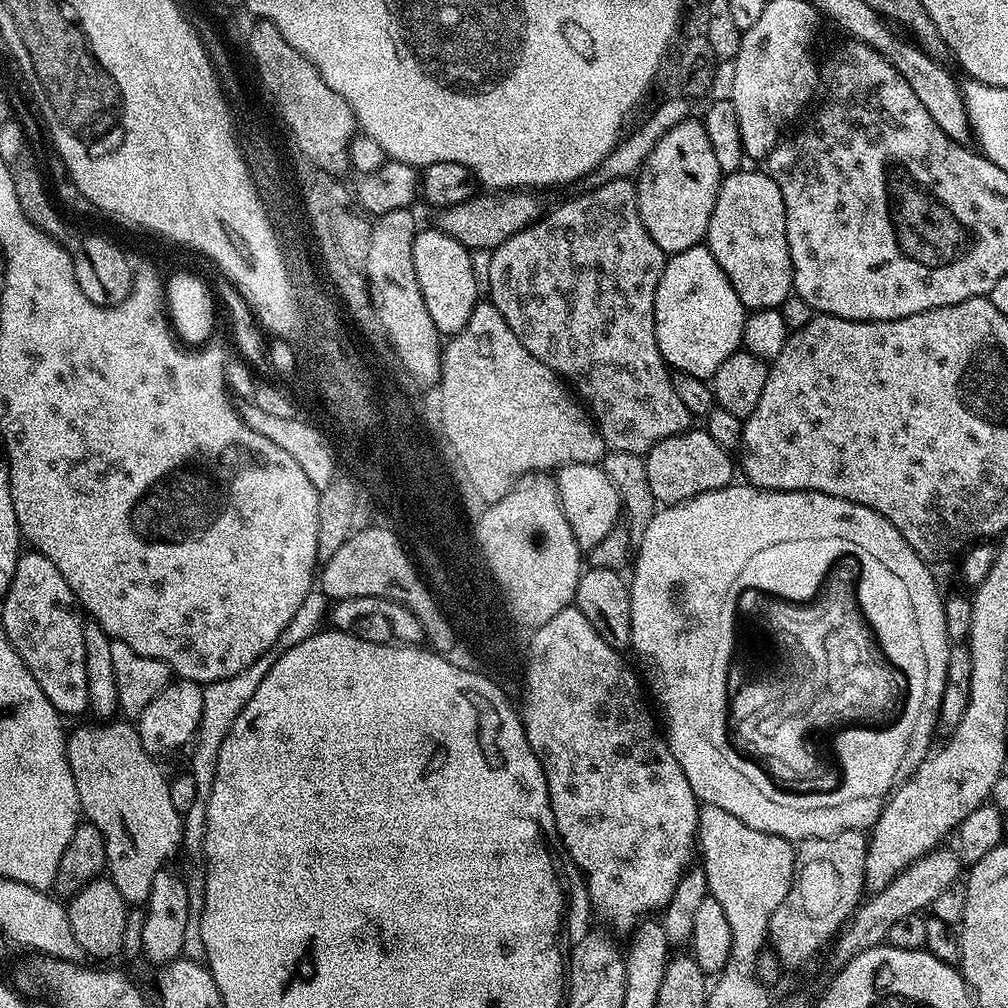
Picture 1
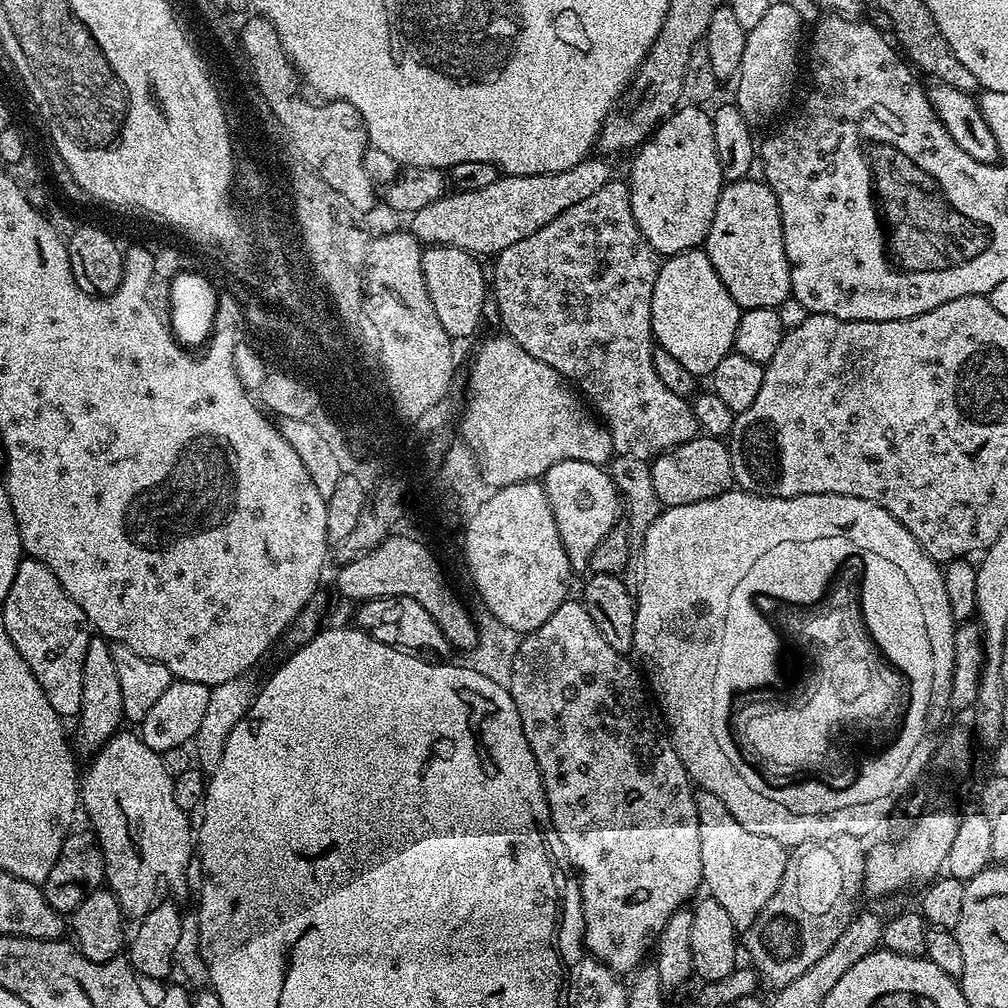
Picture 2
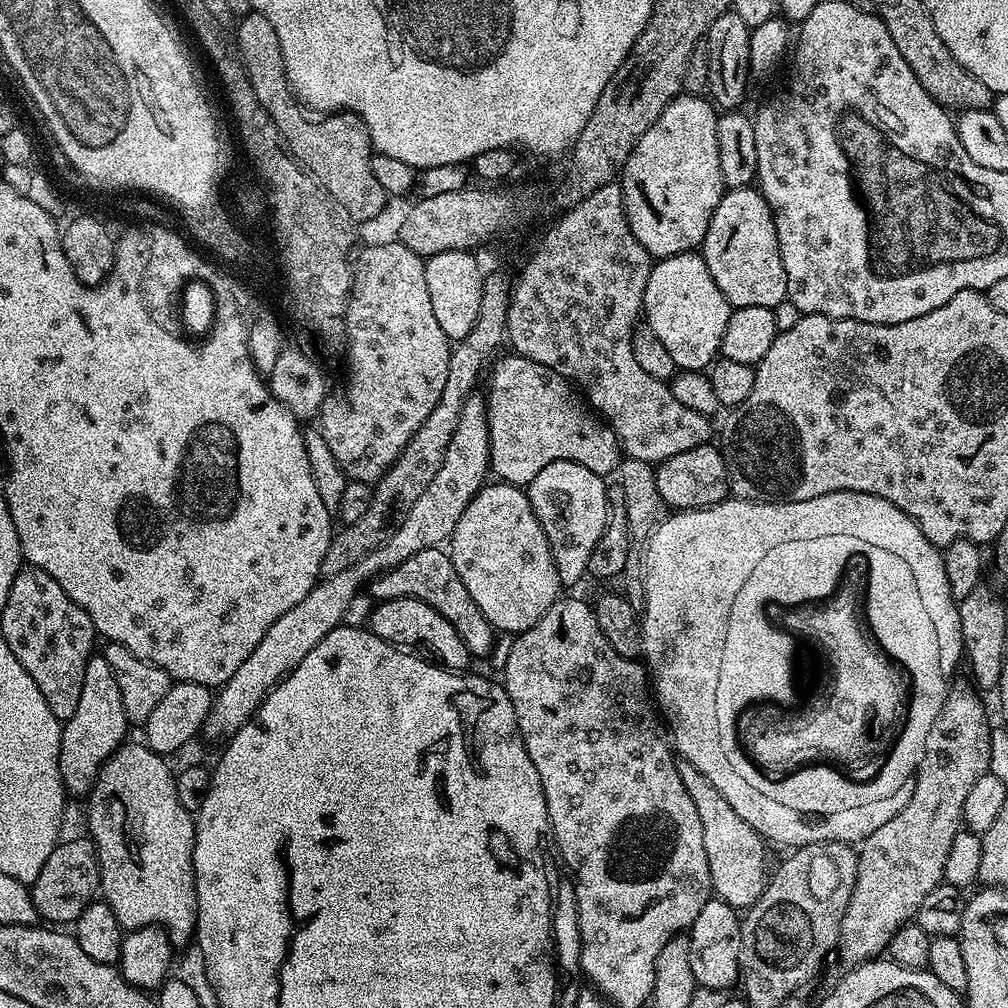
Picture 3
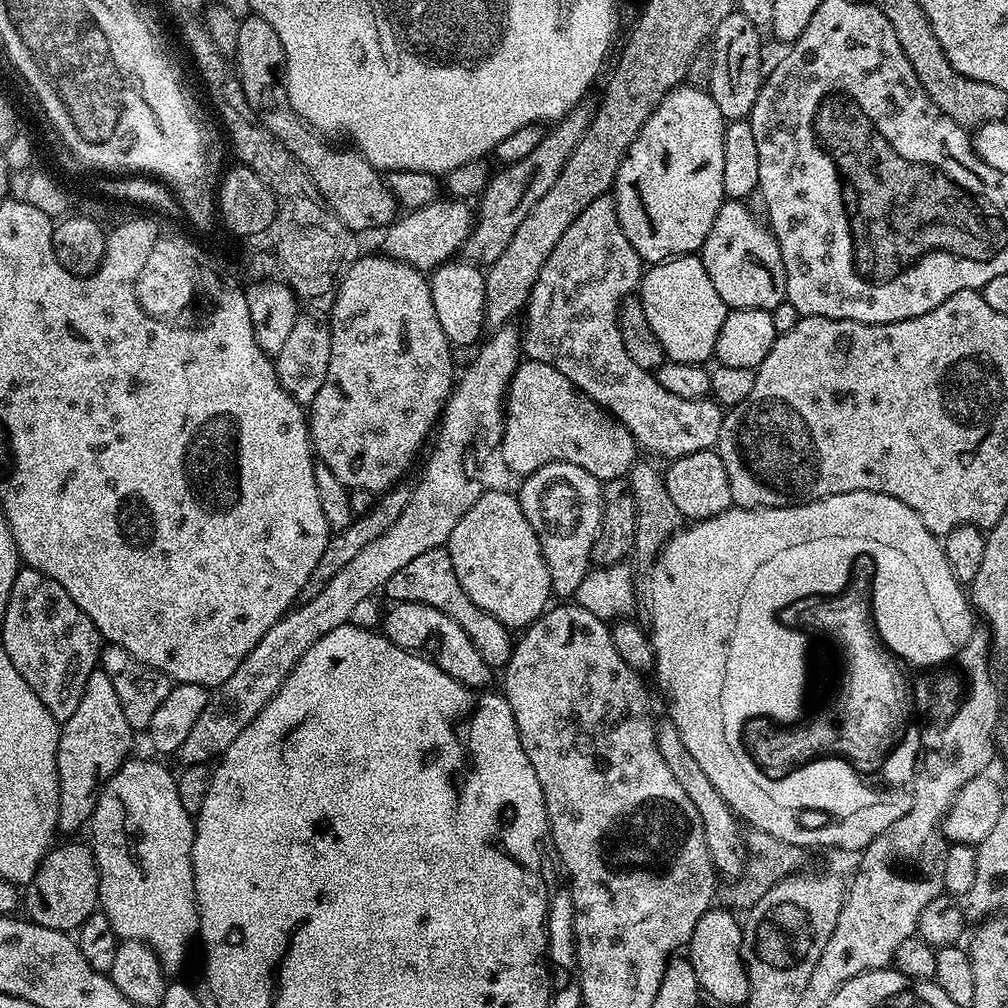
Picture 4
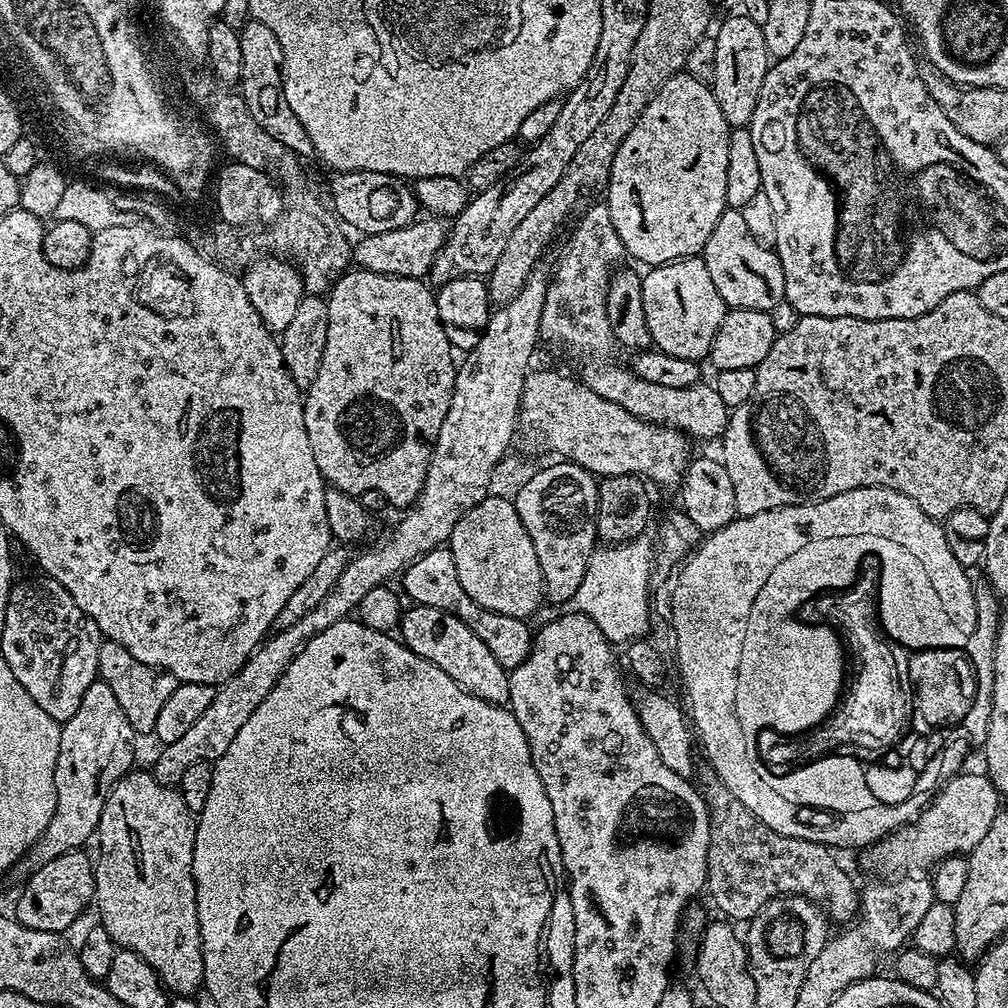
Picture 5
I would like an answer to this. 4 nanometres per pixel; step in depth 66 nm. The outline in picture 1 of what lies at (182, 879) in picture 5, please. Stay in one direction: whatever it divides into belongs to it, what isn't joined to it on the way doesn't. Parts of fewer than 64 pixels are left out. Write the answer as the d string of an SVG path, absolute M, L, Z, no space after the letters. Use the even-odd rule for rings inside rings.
M124 718L92 723L96 724L71 729L66 736L80 810L83 819L98 826L104 836L107 875L129 906L140 906L164 863L181 851L182 814L174 810L169 777L156 765L157 757L142 746L137 725Z

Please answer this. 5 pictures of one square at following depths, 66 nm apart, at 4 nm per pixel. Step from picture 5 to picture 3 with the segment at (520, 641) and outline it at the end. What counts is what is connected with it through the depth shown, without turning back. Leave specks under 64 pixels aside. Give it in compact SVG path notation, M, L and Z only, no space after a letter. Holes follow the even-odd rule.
M443 547L418 550L418 554L406 558L406 562L402 562L396 568L392 568L388 572L381 572L371 581L371 588L377 601L409 596L418 598L422 602L426 602L426 606L438 610L438 614L442 614L442 618L446 618L446 622L450 622L450 626L454 626L454 630L458 630L458 638L462 638L462 642L466 642L469 657L488 656L496 644L497 629L493 628L491 622L486 618L486 614L482 614L482 610L478 610L478 602L474 602L474 598L470 598L470 590L466 590L466 586L462 586L462 578L458 578L458 574L454 570L452 557Z

